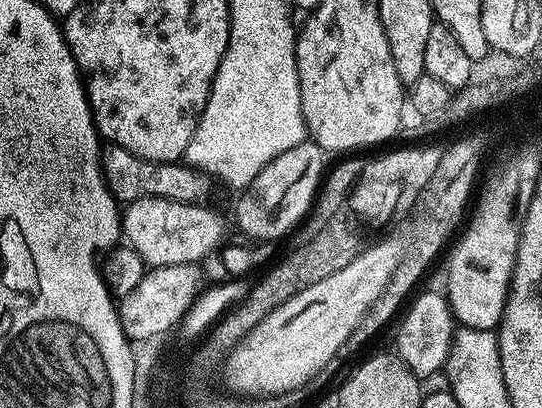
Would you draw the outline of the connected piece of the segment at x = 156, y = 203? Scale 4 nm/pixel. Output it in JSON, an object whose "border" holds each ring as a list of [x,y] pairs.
{"border":[[[144,195],[125,208],[122,235],[128,246],[140,253],[147,268],[182,269],[187,265],[198,265],[202,258],[205,260],[213,256],[224,243],[222,219],[206,206],[210,205],[181,203],[164,197]]]}

